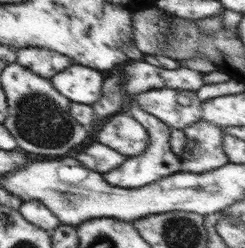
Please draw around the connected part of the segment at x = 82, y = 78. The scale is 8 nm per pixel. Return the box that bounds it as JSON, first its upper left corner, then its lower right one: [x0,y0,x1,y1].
[50,64,104,106]

